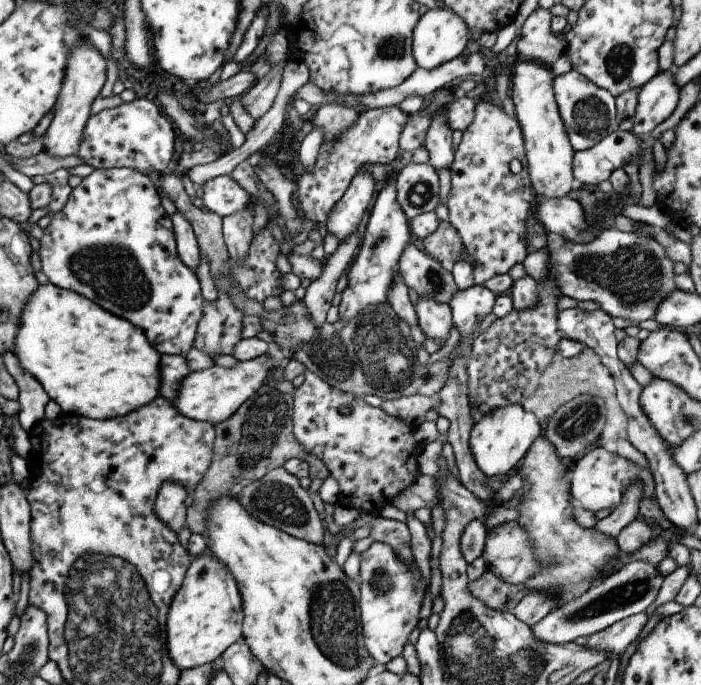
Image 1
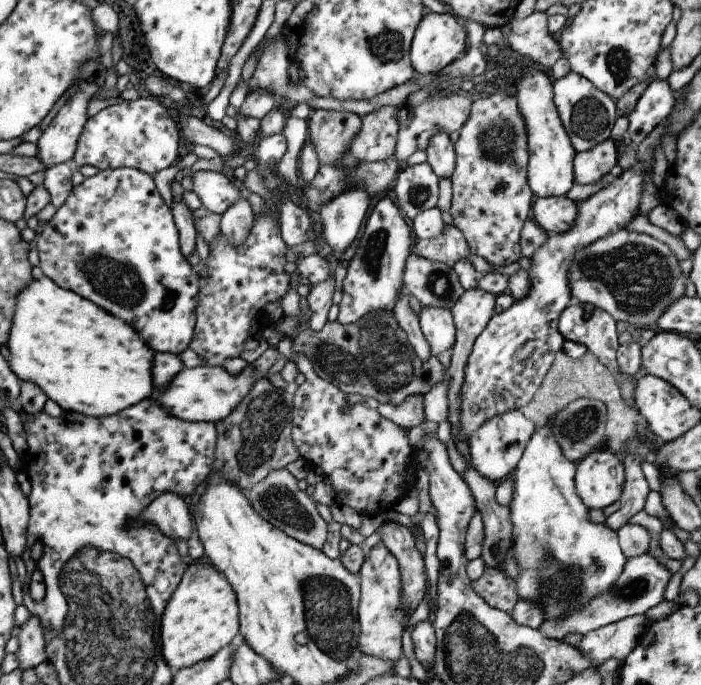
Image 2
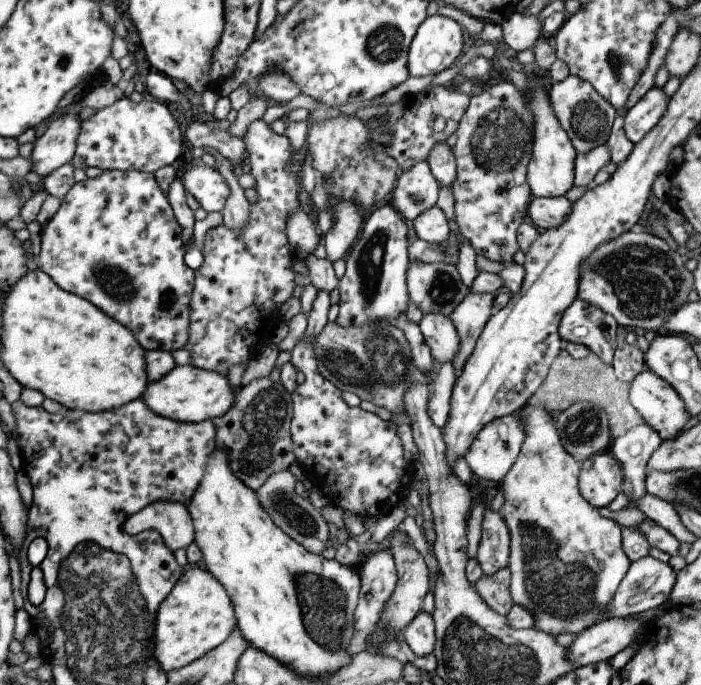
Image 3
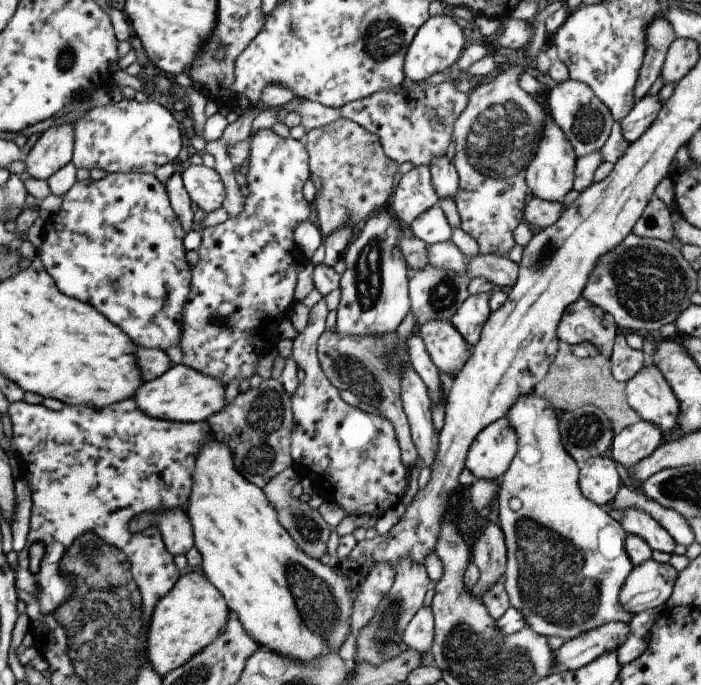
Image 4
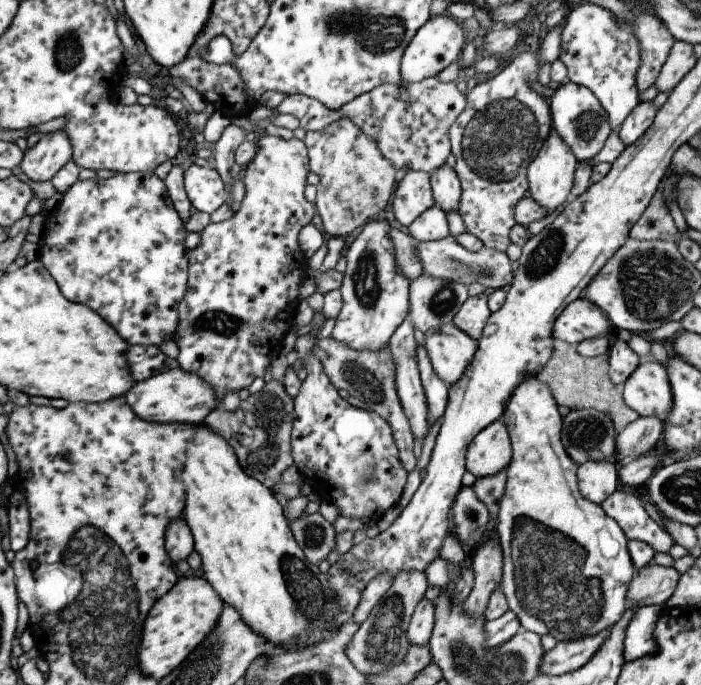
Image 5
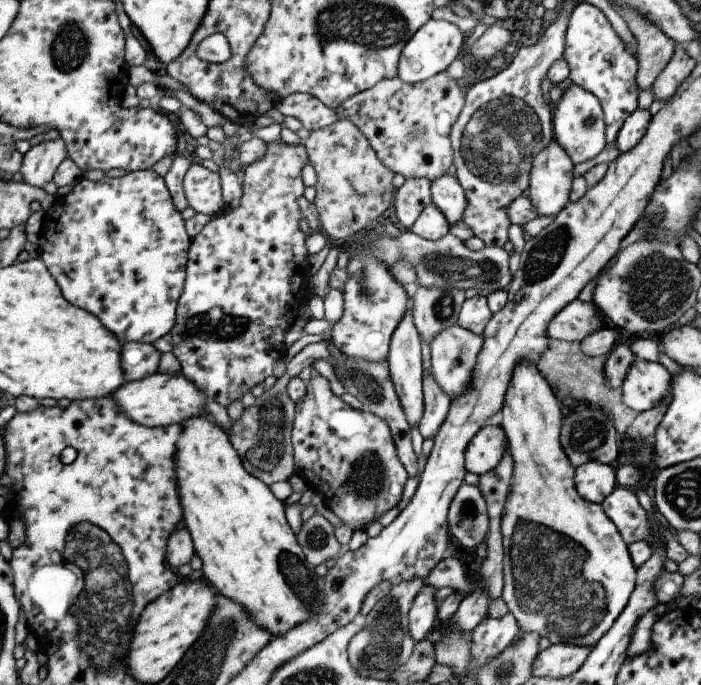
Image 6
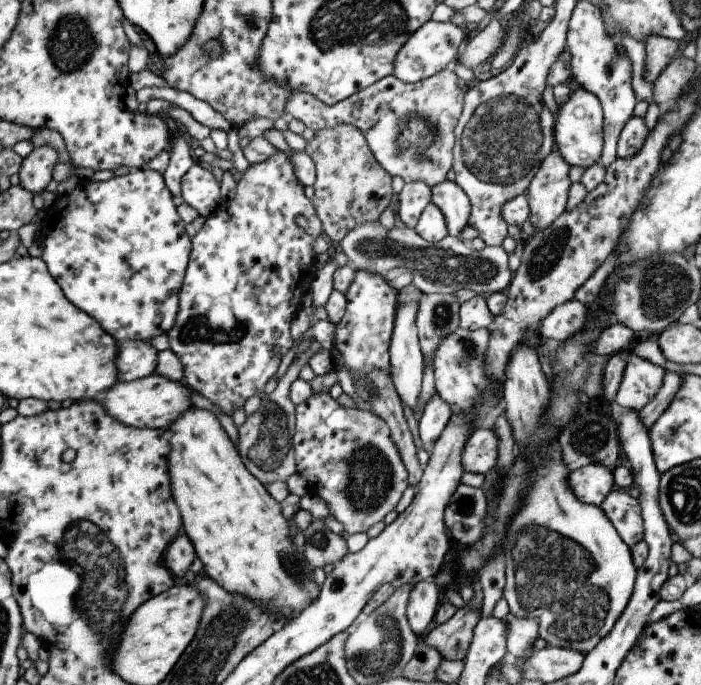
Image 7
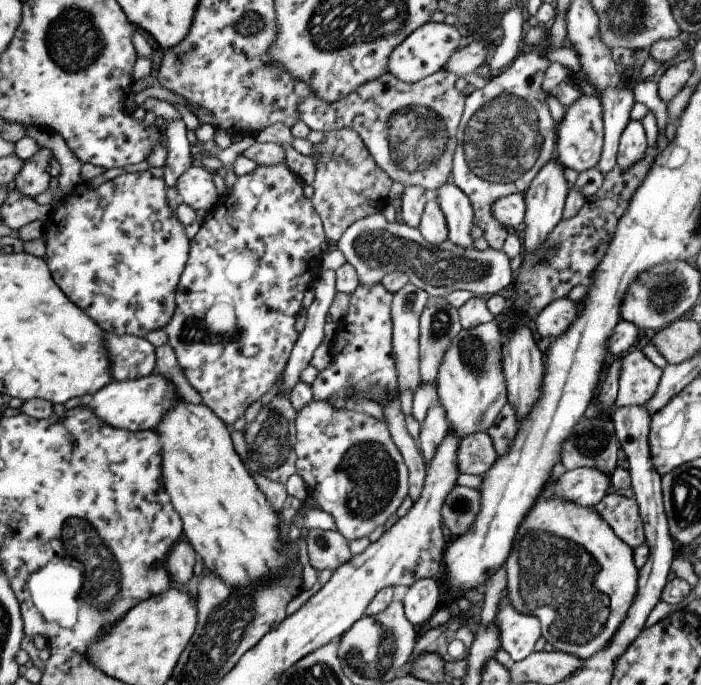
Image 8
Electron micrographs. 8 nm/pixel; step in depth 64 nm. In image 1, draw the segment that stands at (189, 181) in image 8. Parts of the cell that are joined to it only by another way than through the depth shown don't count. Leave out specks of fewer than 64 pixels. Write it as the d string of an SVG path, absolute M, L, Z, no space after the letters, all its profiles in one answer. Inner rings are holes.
M227 175L215 176L197 188L203 206L220 218L251 207L253 199L233 178Z

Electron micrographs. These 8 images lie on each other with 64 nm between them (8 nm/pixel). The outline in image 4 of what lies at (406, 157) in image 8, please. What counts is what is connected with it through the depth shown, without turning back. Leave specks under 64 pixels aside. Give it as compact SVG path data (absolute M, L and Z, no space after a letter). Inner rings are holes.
M404 79L398 86L377 90L337 109L300 97L291 98L281 109L283 112L297 112L300 124L306 132L327 126L339 118L347 118L357 126L365 128L369 134L375 134L383 154L397 166L410 162L417 167L429 166L431 158L445 155L450 143L453 122L463 112L467 102L467 94L457 91L453 80L441 84L424 82L416 85Z

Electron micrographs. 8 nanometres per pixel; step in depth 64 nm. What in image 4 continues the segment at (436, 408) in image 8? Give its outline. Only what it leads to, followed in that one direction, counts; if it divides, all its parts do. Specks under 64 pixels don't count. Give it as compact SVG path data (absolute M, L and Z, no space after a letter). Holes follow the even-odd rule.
M411 333L407 336L406 344L411 367L415 370L421 382L425 384L431 404L444 404L446 392L441 385L437 368L433 366L431 358L427 355L421 338Z

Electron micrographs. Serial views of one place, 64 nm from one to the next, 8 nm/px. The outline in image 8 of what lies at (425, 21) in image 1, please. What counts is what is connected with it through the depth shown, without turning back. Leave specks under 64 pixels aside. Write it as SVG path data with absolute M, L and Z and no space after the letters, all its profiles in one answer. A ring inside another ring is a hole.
M428 21L413 30L409 36L399 42L387 56L387 73L403 83L415 83L439 70L444 69L447 58L455 52L461 42L461 34L444 23Z

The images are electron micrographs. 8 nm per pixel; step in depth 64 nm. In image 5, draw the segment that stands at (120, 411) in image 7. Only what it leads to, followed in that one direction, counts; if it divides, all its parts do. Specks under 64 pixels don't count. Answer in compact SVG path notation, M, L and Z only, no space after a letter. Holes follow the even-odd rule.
M180 367L165 369L145 381L140 381L123 396L134 416L153 423L176 423L199 426L205 416L220 407L211 386L195 374Z

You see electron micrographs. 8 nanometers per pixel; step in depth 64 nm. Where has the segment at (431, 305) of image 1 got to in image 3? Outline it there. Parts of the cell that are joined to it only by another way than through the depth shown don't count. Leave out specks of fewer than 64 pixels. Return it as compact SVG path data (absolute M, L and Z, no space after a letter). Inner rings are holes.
M425 314L419 320L418 328L437 365L451 364L455 360L455 352L459 352L459 336L448 316Z

